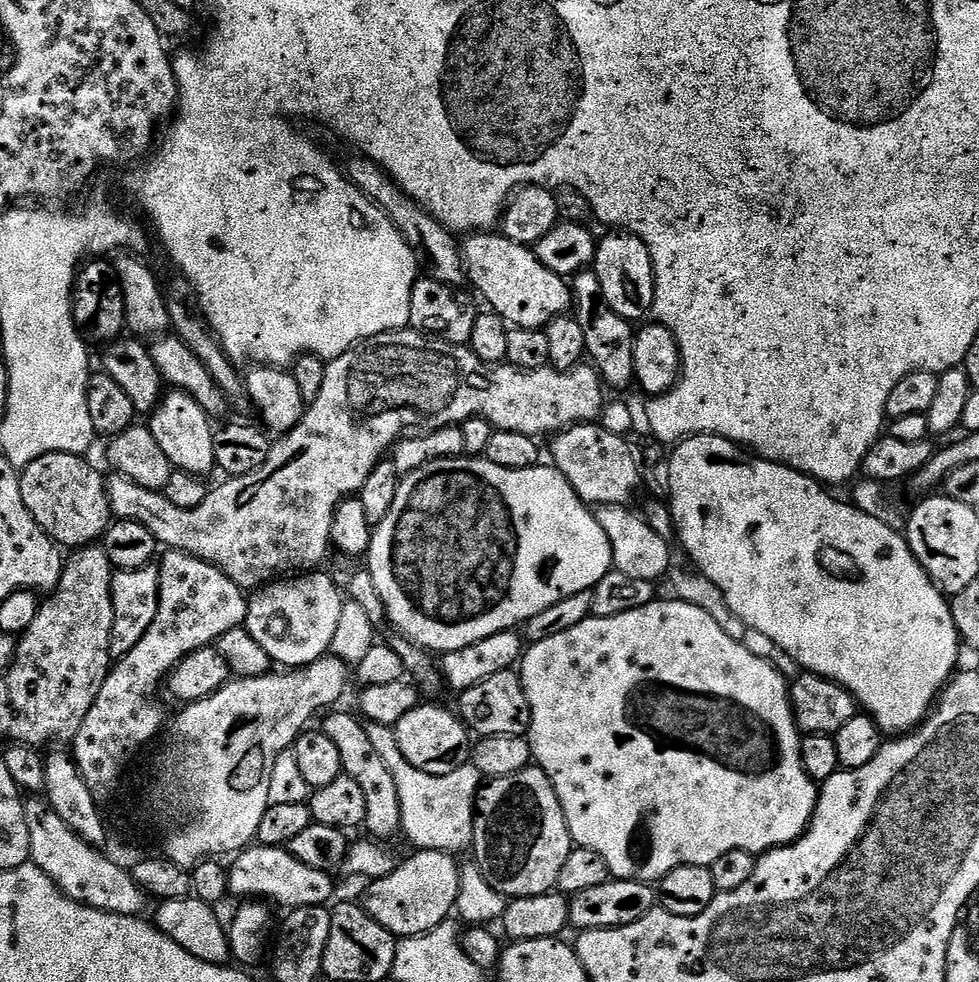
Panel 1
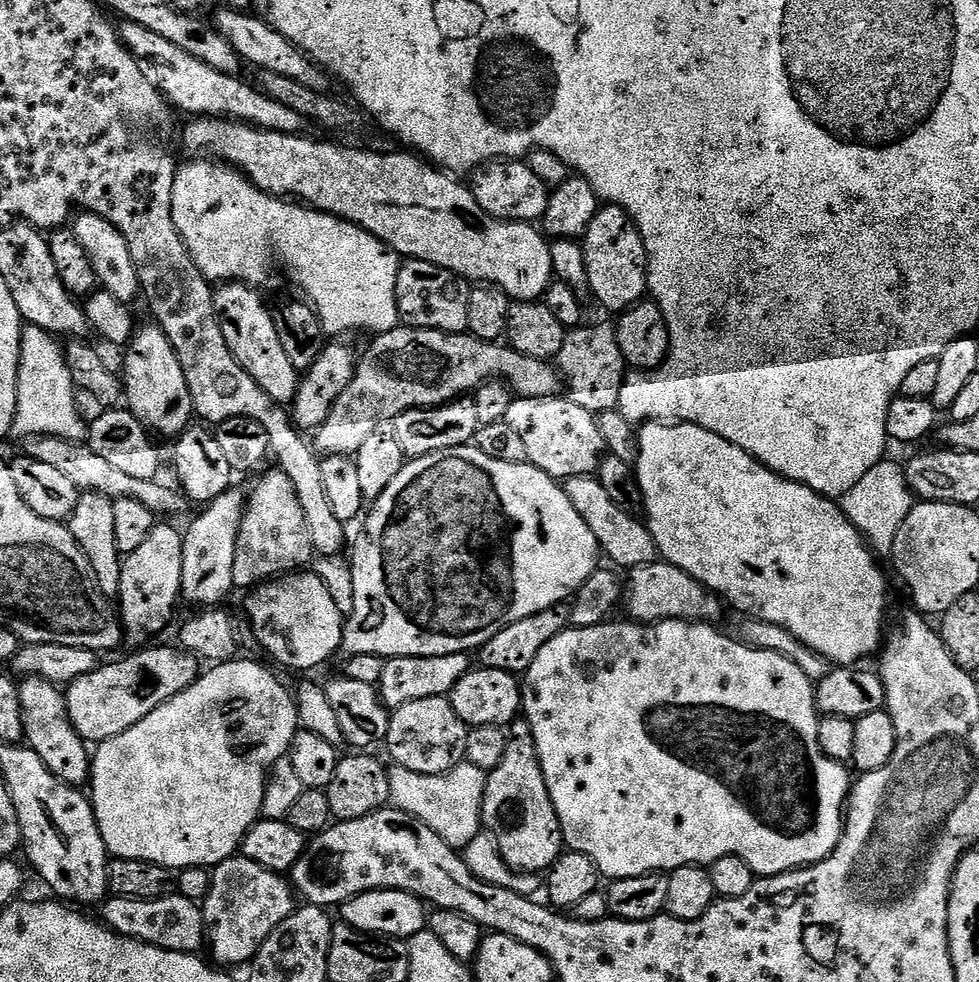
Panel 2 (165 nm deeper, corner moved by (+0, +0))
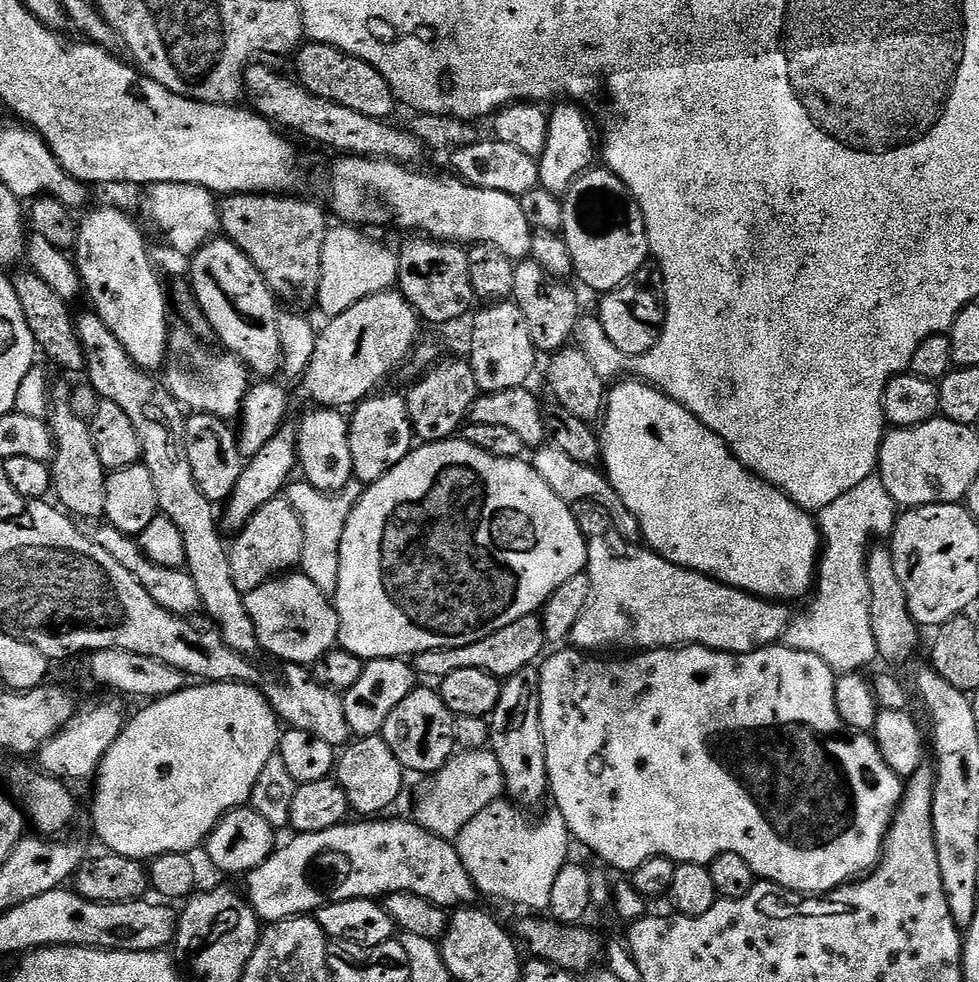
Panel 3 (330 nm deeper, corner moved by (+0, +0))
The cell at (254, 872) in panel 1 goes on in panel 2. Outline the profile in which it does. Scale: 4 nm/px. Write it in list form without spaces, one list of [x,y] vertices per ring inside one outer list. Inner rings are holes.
[[[243,854],[215,865],[211,874],[208,896],[202,901],[206,940],[210,948],[212,944],[211,959],[220,966],[247,965],[275,928],[296,911],[297,893],[281,873],[266,870]]]

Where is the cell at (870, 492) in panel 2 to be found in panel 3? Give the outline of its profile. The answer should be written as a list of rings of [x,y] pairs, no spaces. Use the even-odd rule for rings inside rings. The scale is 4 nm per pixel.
[[[878,474],[865,478],[846,490],[830,506],[823,508],[818,514],[820,525],[820,558],[818,561],[818,579],[814,584],[814,597],[816,601],[805,610],[801,616],[793,615],[788,621],[782,637],[786,648],[802,650],[806,654],[814,654],[814,658],[822,658],[830,670],[845,676],[851,672],[864,672],[872,663],[877,663],[880,651],[878,642],[874,642],[874,625],[870,623],[870,578],[866,576],[866,562],[868,553],[879,536],[891,537],[896,529],[898,519],[898,505],[886,490],[886,482]]]

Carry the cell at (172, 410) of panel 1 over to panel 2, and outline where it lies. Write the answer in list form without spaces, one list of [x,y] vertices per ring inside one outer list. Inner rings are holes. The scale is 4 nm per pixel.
[[[149,322],[141,332],[139,329],[133,335],[126,351],[128,353],[124,356],[122,383],[127,411],[137,416],[141,424],[153,433],[161,432],[164,436],[175,438],[185,432],[194,420],[192,399],[186,386],[182,362],[178,360],[170,338],[159,326]]]

